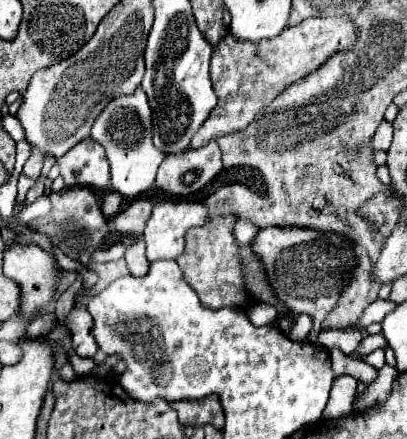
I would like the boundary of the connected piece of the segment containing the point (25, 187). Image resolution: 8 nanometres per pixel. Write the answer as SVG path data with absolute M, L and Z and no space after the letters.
M22 173L18 179L18 195L17 195L17 202L22 204L25 202L26 194L28 190L33 187L37 182L37 179L22 179Z

